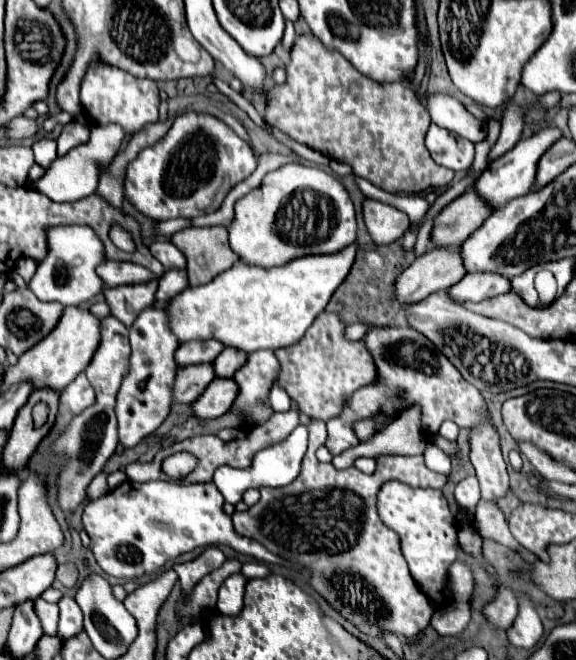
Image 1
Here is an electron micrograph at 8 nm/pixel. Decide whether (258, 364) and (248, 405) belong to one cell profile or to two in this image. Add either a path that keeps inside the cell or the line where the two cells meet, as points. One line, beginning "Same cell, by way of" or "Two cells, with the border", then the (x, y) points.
Same cell, by way of (254, 384)

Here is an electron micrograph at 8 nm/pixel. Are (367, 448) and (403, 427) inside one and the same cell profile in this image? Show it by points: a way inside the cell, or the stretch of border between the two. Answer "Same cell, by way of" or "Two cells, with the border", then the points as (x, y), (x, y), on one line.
Same cell, by way of (385, 441)

